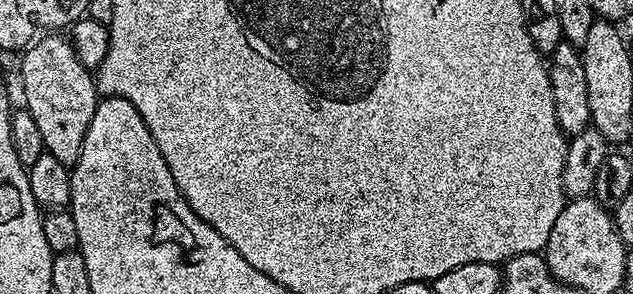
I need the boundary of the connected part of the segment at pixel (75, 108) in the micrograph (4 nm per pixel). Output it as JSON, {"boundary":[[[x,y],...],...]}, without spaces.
{"boundary":[[[64,34],[41,36],[36,43],[23,49],[20,58],[20,80],[24,83],[23,107],[34,118],[38,131],[42,133],[44,151],[58,158],[58,162],[69,166],[76,164],[78,154],[82,154],[82,142],[86,138],[86,130],[90,130],[90,118],[94,118],[94,110],[98,103],[98,89],[93,73],[78,58],[71,39]]]}

